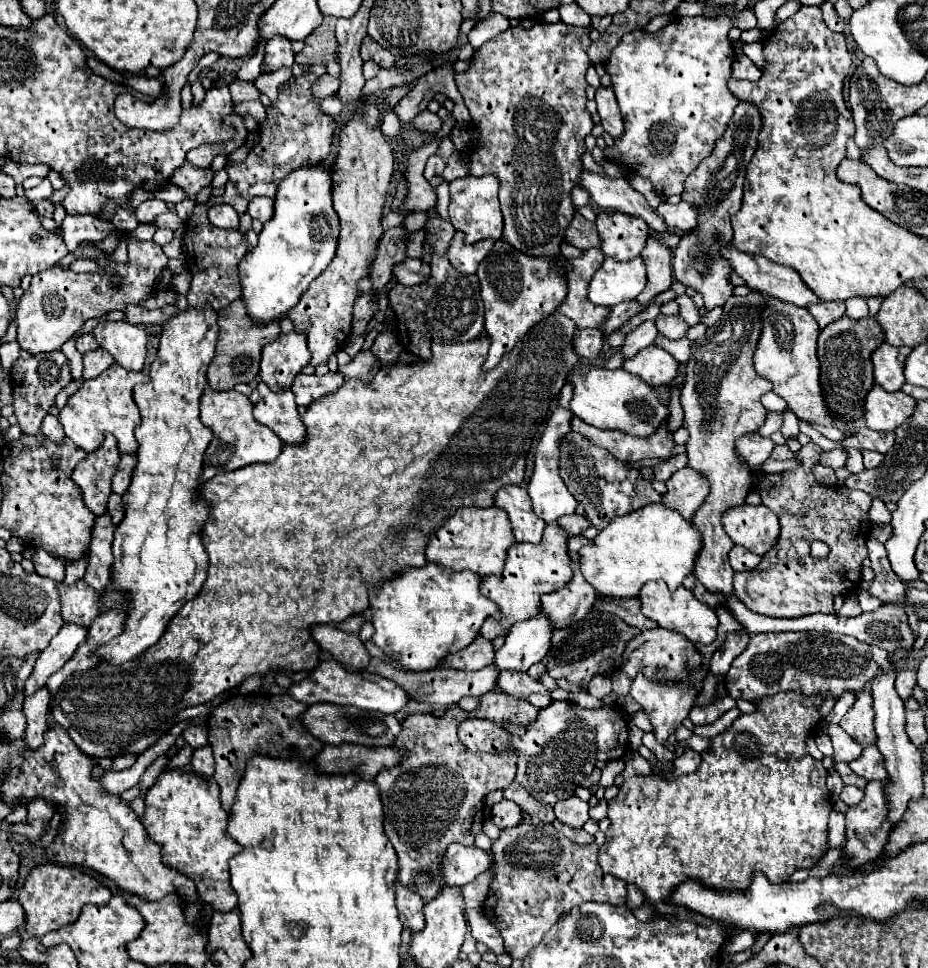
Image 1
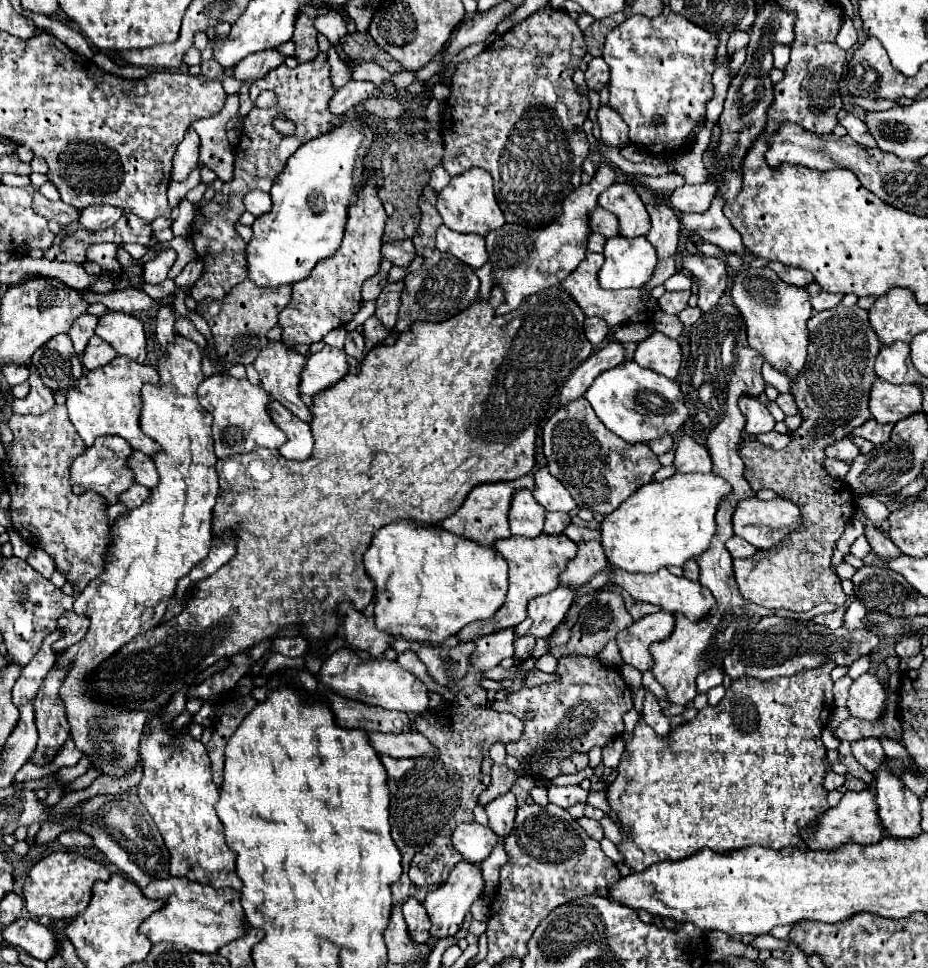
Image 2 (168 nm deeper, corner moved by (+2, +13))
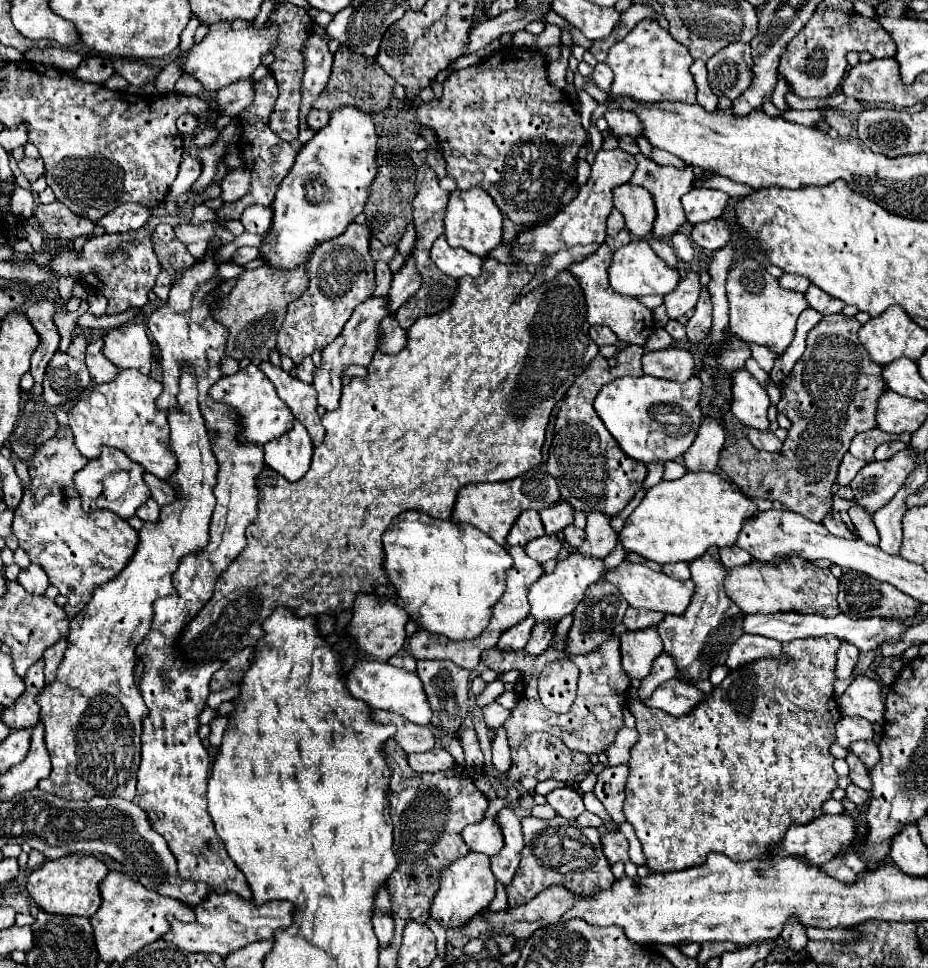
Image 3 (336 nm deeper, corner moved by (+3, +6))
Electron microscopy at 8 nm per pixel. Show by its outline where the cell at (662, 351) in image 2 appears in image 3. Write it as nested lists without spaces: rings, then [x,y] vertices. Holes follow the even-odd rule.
[[[668,347],[668,349],[648,353],[642,359],[642,367],[644,367],[646,375],[684,383],[686,379],[690,379],[694,375],[696,363],[688,349]]]

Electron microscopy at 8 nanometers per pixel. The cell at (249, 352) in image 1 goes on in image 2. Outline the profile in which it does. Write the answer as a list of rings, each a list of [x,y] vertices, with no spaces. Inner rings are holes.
[[[243,280],[237,286],[231,288],[231,292],[221,300],[201,300],[195,308],[199,316],[203,316],[211,328],[213,340],[215,340],[215,352],[223,362],[235,362],[235,364],[253,364],[253,360],[259,356],[261,348],[267,346],[267,332],[277,324],[279,312],[289,304],[291,300],[291,286],[281,288],[261,288],[253,280]]]

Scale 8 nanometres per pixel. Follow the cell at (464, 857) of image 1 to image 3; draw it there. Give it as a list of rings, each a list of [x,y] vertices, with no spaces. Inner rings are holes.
[[[486,817],[480,823],[472,823],[462,831],[462,837],[470,851],[478,851],[484,855],[496,855],[500,853],[504,845],[502,829],[496,825],[494,817]]]

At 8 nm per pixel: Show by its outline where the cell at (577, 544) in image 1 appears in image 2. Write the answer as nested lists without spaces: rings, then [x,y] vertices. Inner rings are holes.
[[[577,522],[569,524],[569,526],[563,530],[563,534],[565,534],[567,538],[571,538],[573,542],[583,542],[583,540],[601,540],[601,538],[599,538],[599,530],[587,528],[587,526],[577,524]]]

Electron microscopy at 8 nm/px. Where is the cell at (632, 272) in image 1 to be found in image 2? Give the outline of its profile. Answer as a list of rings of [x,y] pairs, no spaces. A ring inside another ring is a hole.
[[[623,236],[607,238],[603,256],[605,264],[599,270],[599,286],[611,290],[643,286],[657,264],[655,248],[645,236],[631,240]]]

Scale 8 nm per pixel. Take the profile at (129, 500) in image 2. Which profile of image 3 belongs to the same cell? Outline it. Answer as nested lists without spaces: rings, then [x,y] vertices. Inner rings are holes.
[[[150,499],[146,505],[142,505],[136,515],[142,519],[142,521],[150,521],[150,523],[156,523],[160,519],[160,507],[154,499]]]

